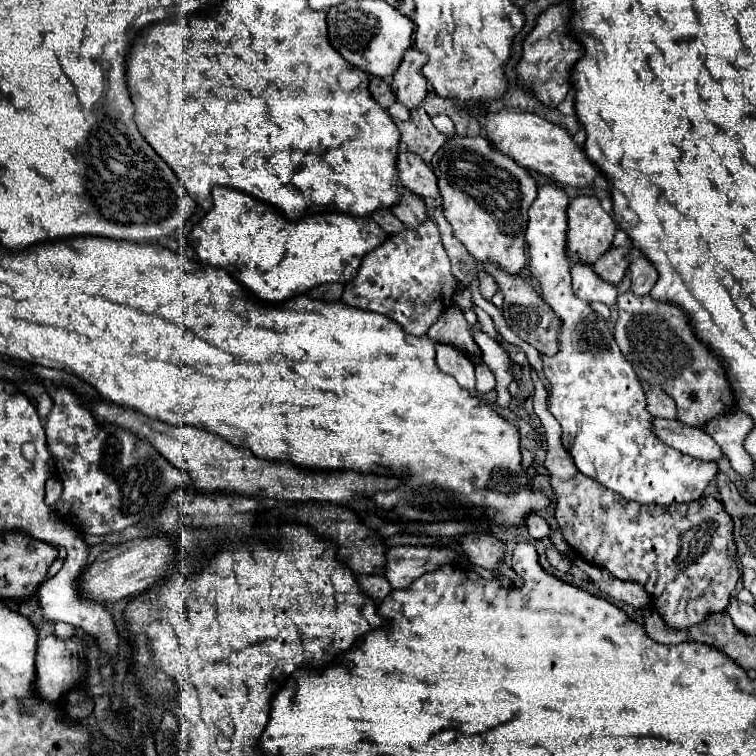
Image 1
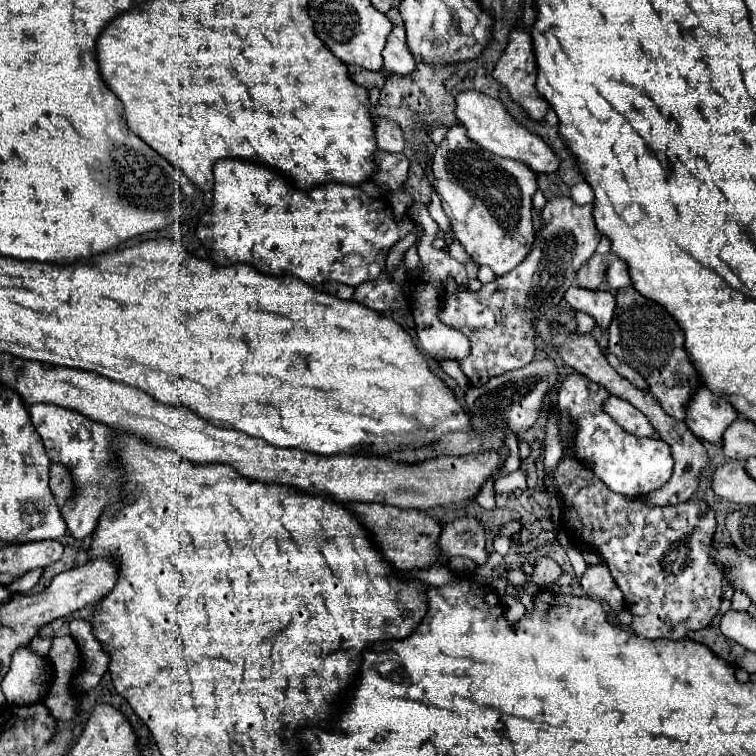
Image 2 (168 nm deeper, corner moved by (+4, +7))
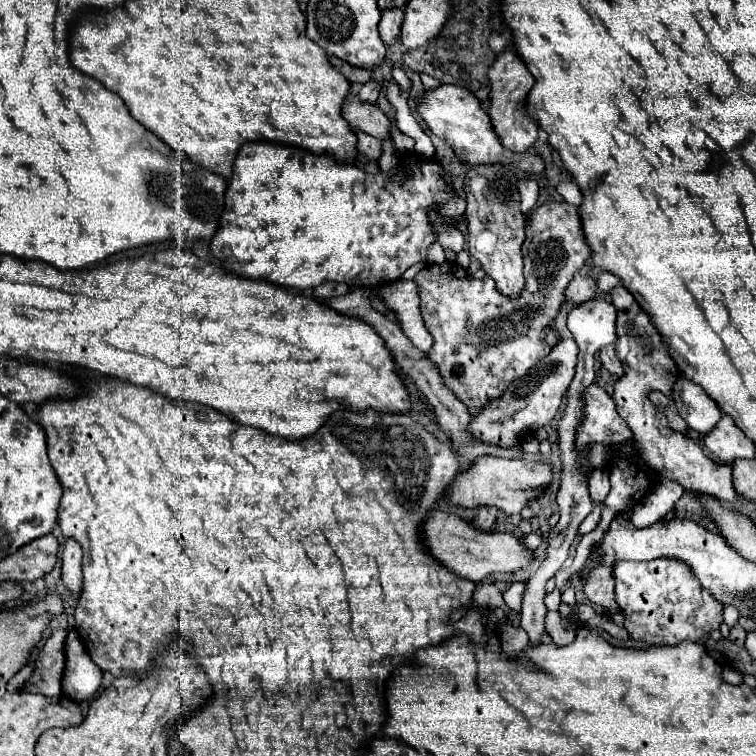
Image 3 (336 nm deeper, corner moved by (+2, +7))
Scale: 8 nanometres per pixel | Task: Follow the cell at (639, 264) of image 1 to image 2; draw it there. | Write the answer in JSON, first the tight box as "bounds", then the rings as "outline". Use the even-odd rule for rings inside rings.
{"bounds":[607,253,631,289],"outline":[[[613,253],[607,255],[609,261],[609,269],[607,269],[607,283],[611,289],[621,289],[621,287],[629,287],[631,285],[631,277],[629,277],[629,269],[625,265],[625,261],[619,261],[619,257],[613,257]]]}

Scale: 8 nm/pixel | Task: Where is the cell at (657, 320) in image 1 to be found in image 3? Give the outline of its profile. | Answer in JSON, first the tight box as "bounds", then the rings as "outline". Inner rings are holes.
{"bounds":[609,285,743,503],"outline":[[[621,285],[611,289],[609,295],[611,295],[611,303],[617,309],[617,337],[619,339],[615,343],[615,351],[625,369],[623,377],[619,377],[615,383],[613,399],[615,399],[619,415],[623,417],[623,421],[627,421],[627,427],[633,433],[633,441],[635,441],[635,449],[639,457],[651,469],[655,469],[659,477],[675,481],[683,489],[689,489],[695,493],[709,493],[723,503],[743,503],[743,499],[739,499],[733,489],[733,477],[731,477],[729,465],[711,461],[693,439],[689,439],[685,433],[671,431],[667,417],[655,405],[649,405],[649,397],[647,397],[649,391],[657,389],[665,393],[667,397],[671,397],[673,383],[677,381],[681,373],[675,361],[671,359],[661,335],[653,327],[649,315],[643,313],[643,309],[633,299],[633,295]]]}

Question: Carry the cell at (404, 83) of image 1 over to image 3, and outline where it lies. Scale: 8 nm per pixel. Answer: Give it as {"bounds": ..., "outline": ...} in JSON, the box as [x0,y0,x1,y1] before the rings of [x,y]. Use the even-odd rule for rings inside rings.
{"bounds":[379,9,403,47],"outline":[[[385,9],[381,11],[381,21],[379,21],[379,33],[381,39],[387,47],[395,43],[395,39],[401,33],[401,21],[403,21],[403,11],[401,9]]]}

